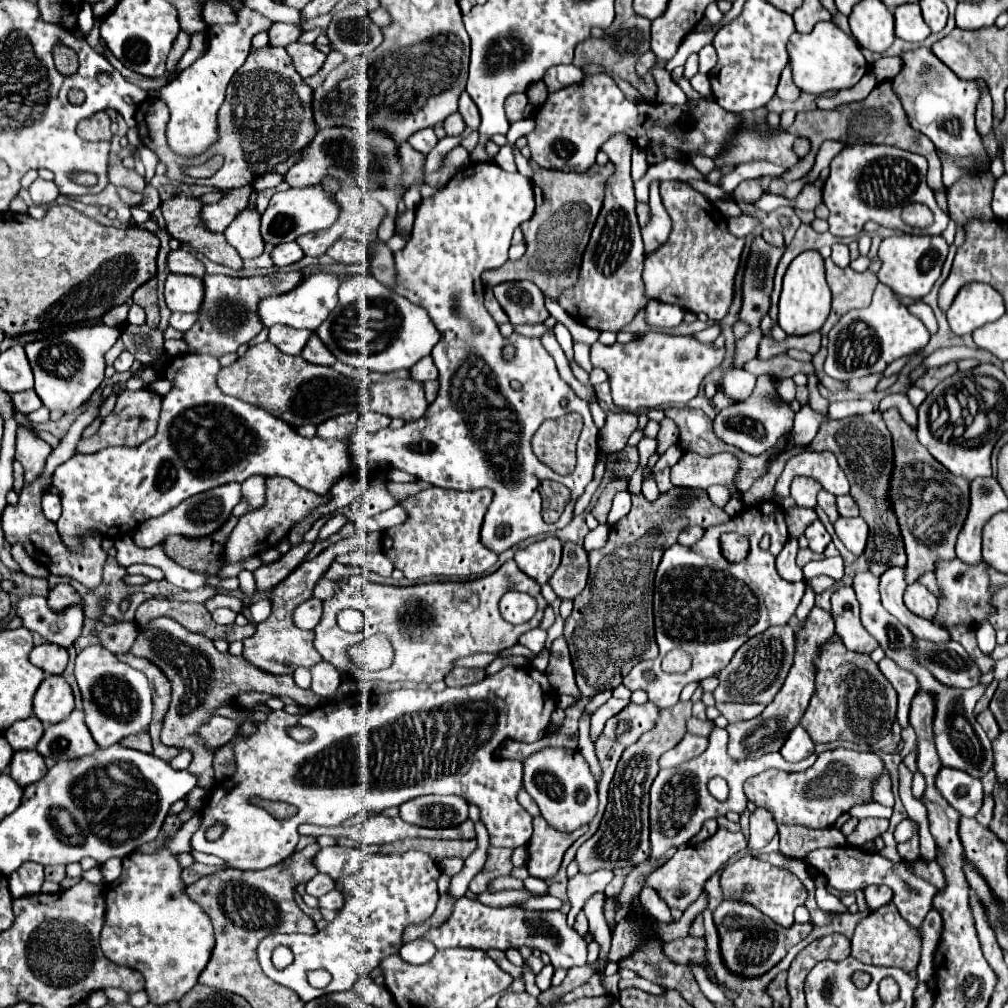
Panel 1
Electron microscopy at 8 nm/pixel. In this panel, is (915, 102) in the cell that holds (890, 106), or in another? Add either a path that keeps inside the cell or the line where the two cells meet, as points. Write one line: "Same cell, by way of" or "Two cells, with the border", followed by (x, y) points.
Two cells, with the border (892, 81), (893, 89), (901, 100), (913, 129), (927, 136), (933, 142), (938, 152)

